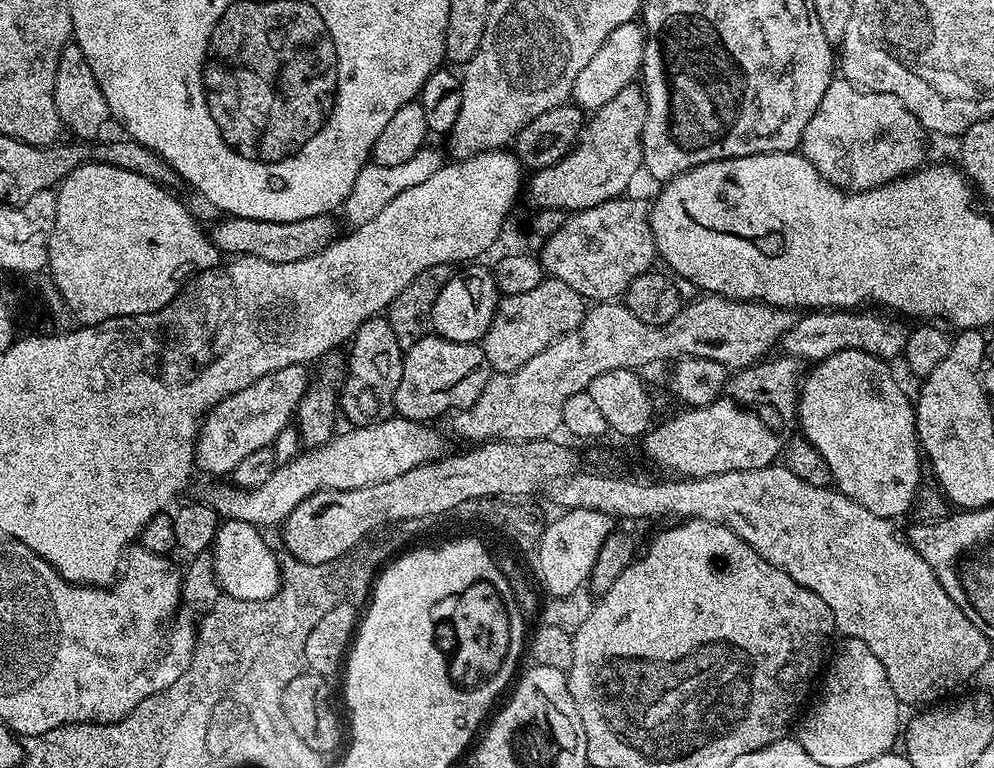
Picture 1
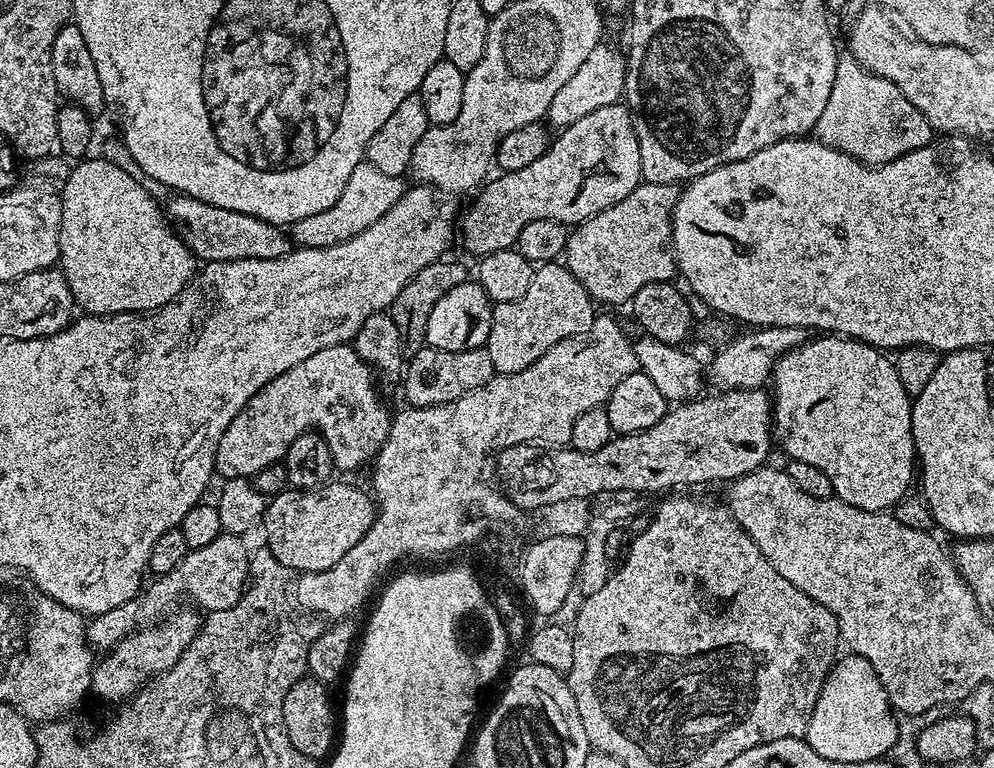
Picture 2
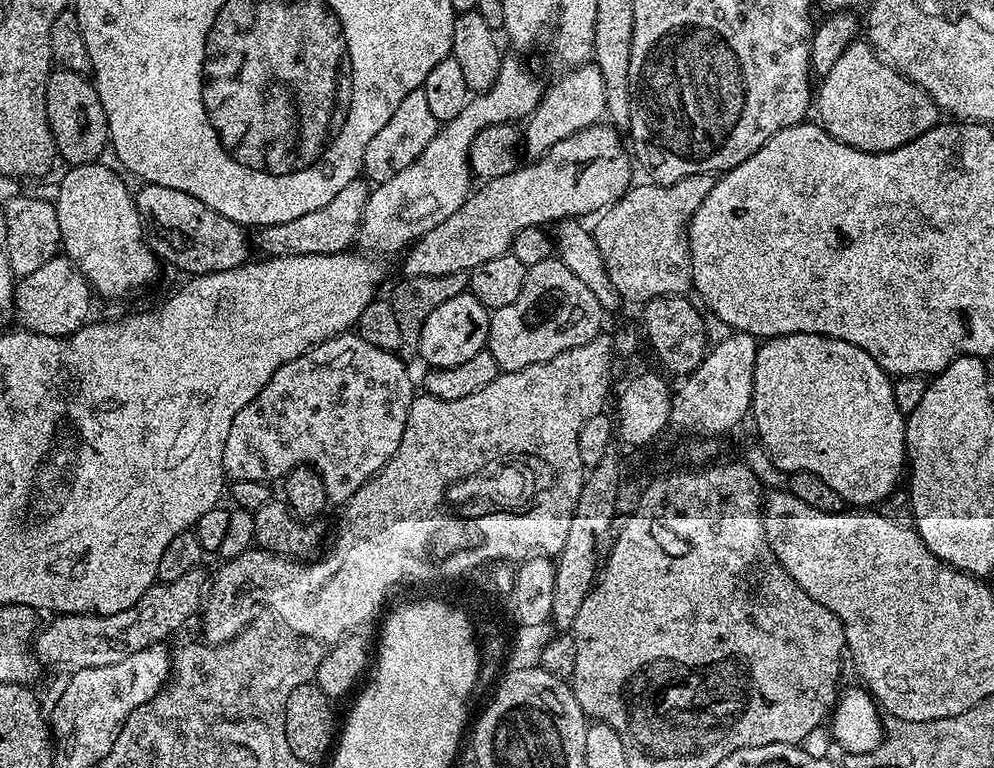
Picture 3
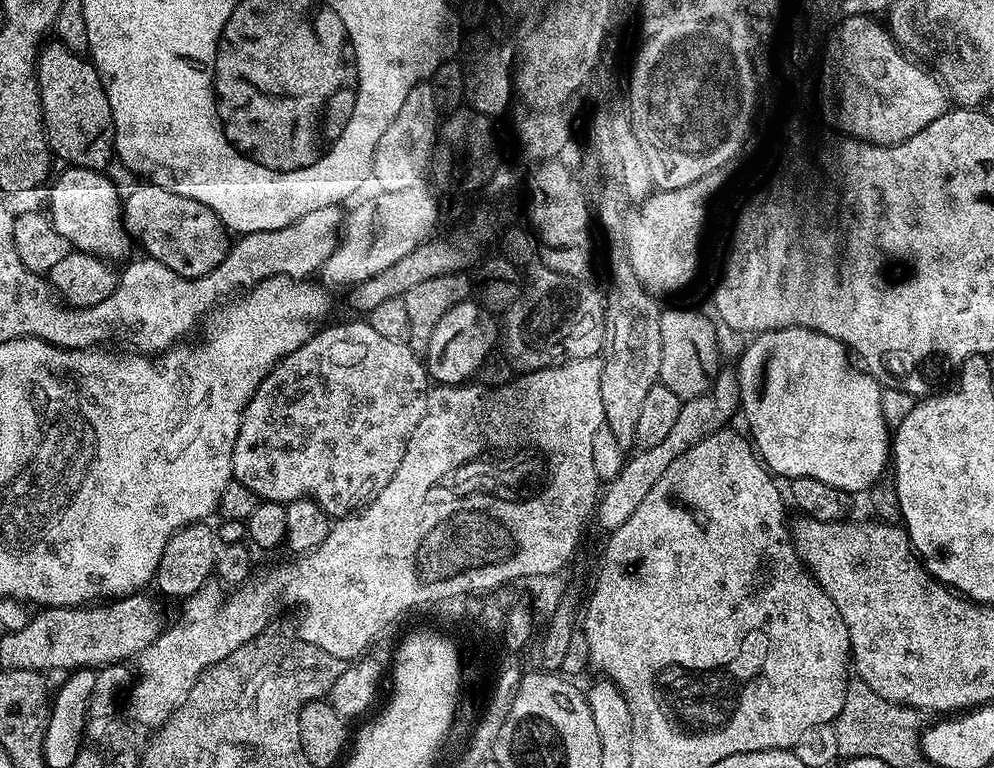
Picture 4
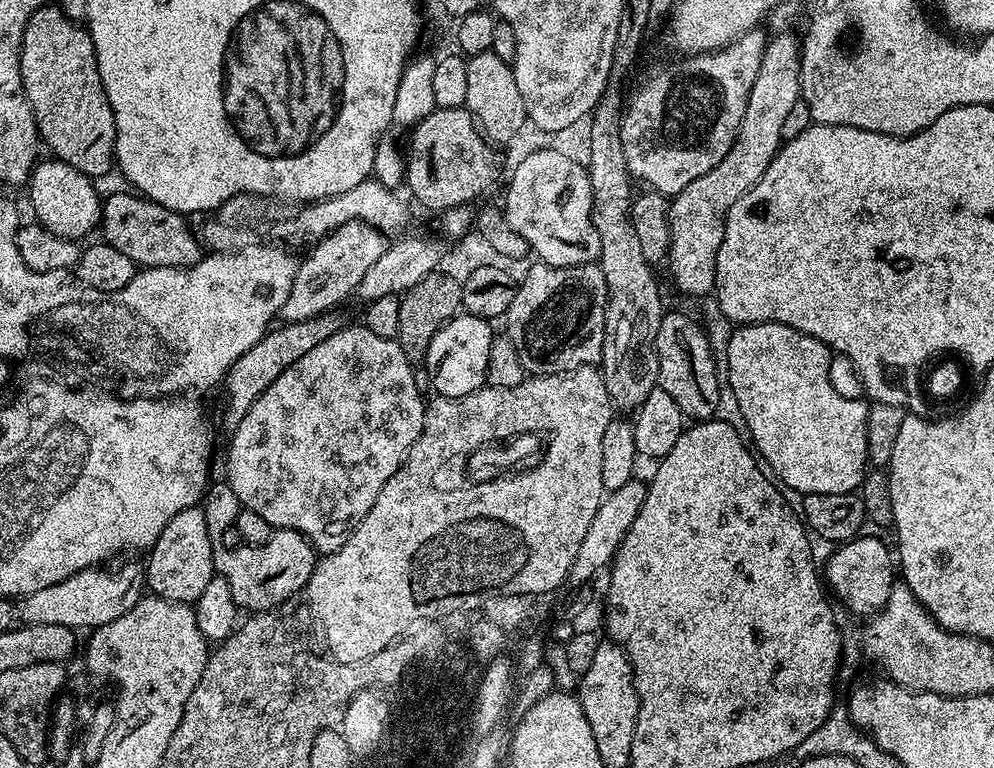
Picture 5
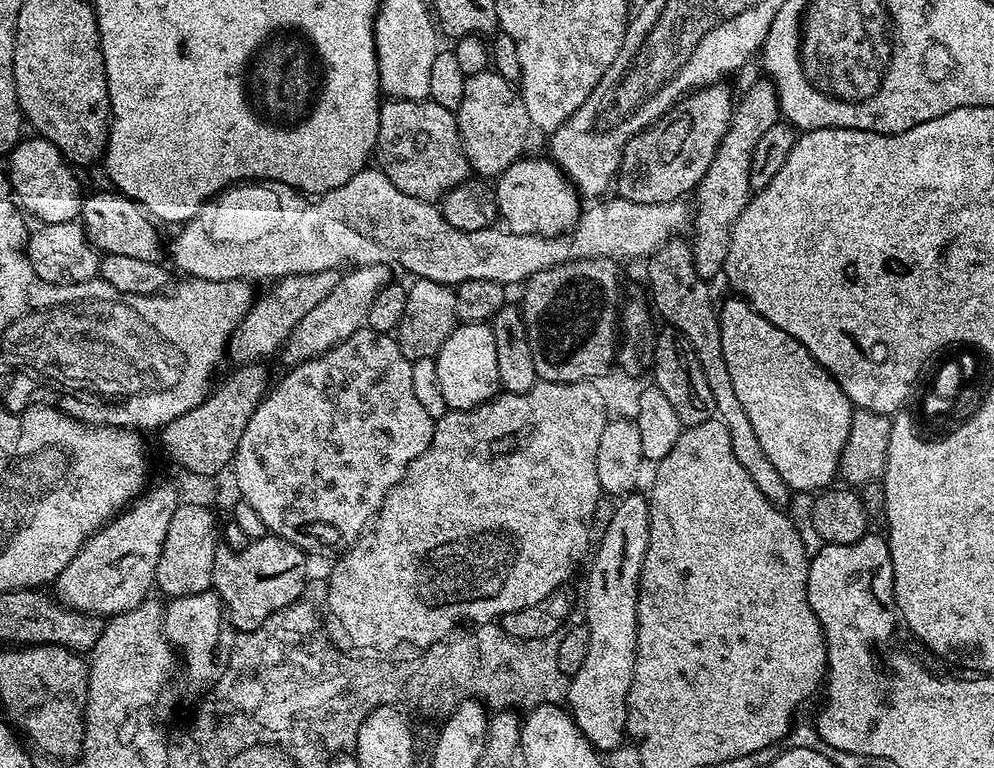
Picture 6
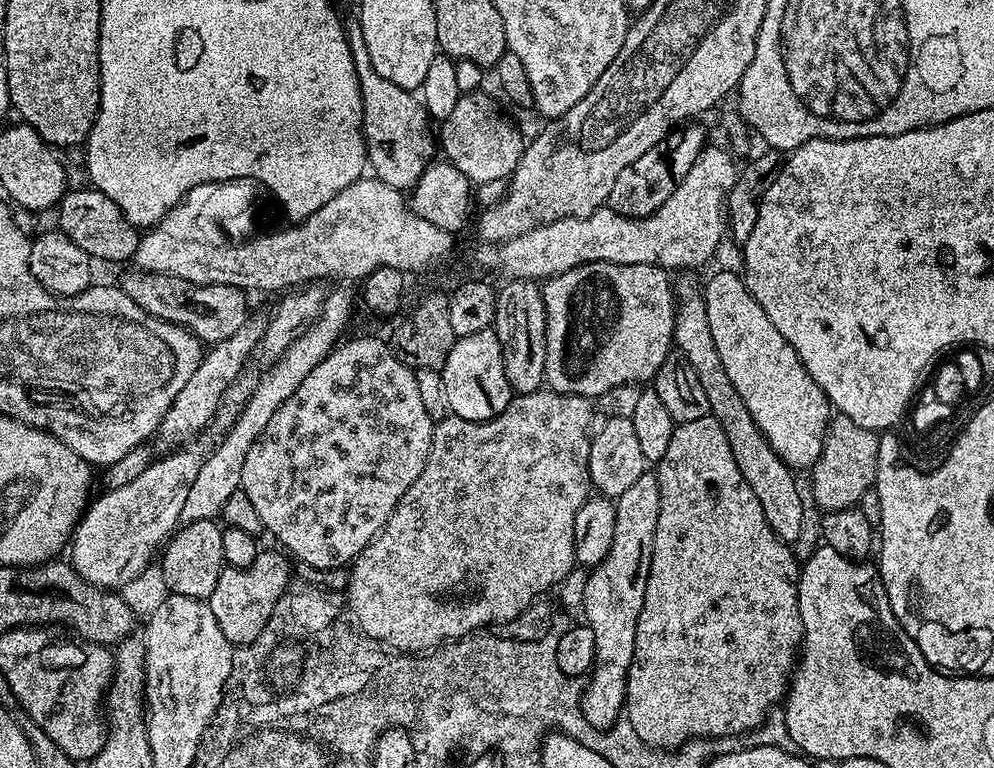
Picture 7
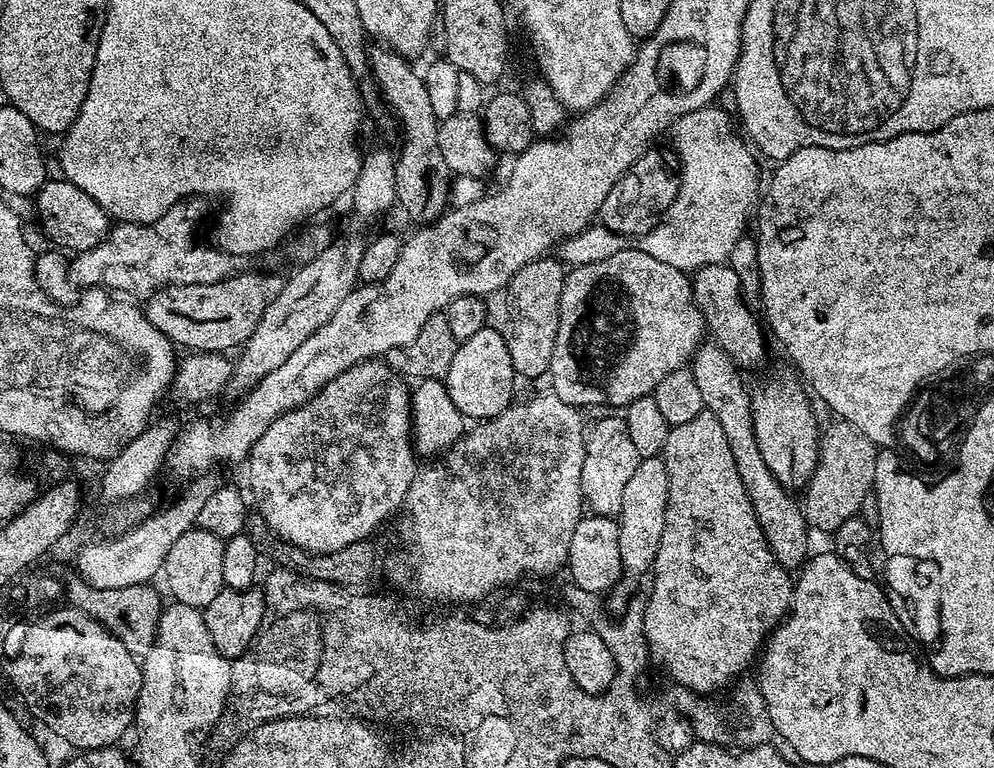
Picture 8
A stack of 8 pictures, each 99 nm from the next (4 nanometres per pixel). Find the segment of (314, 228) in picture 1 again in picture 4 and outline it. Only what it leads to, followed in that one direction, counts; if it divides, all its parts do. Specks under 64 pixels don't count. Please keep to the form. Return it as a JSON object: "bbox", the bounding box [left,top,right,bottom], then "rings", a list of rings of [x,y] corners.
{"bbox":[122,182,230,278],"rings":[[[140,182],[135,193],[122,201],[122,219],[129,237],[137,240],[151,259],[186,278],[210,274],[224,261],[230,247],[229,233],[214,210],[157,184]]]}

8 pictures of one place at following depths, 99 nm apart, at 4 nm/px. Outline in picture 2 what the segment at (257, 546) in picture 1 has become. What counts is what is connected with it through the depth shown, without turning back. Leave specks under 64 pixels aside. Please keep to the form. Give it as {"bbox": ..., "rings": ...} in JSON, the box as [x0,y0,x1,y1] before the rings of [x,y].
{"bbox":[86,534,250,650],"rings":[[[221,534],[207,546],[193,548],[182,562],[165,576],[156,576],[153,584],[143,589],[139,596],[106,614],[91,617],[86,624],[86,640],[93,649],[111,650],[133,632],[139,632],[161,619],[166,610],[177,603],[176,596],[189,596],[191,603],[205,613],[230,610],[230,606],[244,597],[250,584],[250,551],[239,536]]]}

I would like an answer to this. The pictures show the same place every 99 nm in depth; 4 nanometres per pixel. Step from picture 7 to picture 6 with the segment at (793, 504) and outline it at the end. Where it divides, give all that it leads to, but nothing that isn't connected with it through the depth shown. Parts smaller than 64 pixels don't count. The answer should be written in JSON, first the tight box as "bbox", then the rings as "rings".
{"bbox":[647,238,790,506],"rings":[[[673,238],[668,240],[657,252],[647,257],[648,288],[652,291],[650,304],[655,315],[670,328],[677,328],[694,346],[694,355],[698,357],[698,366],[702,366],[702,374],[706,374],[706,386],[710,386],[714,394],[716,416],[730,430],[730,446],[734,446],[734,456],[742,462],[742,470],[750,474],[754,486],[766,494],[771,504],[784,506],[789,503],[790,489],[782,482],[782,474],[766,458],[766,450],[758,443],[754,435],[754,426],[750,418],[746,418],[746,410],[742,402],[738,402],[738,393],[734,390],[734,381],[730,378],[730,369],[726,366],[726,357],[722,354],[722,334],[720,333],[720,317],[717,305],[712,305],[712,292],[709,281],[698,274],[696,263],[692,257],[692,245],[687,239]]]}

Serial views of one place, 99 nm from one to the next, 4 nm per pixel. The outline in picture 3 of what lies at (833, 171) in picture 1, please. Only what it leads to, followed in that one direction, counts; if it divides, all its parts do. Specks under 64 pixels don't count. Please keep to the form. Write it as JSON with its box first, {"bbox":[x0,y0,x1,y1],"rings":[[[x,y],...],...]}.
{"bbox":[814,42,942,152],"rings":[[[857,42],[834,62],[830,74],[826,74],[819,81],[818,91],[814,96],[814,112],[817,112],[820,127],[826,129],[838,142],[846,146],[854,146],[863,152],[889,152],[895,148],[906,146],[931,128],[941,123],[942,113],[940,108],[914,82],[910,82],[891,64],[881,60],[872,51],[871,44]]]}

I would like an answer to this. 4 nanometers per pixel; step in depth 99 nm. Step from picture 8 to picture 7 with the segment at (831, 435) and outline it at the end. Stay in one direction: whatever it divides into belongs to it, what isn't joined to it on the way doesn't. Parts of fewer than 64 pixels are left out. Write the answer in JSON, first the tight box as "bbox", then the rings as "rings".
{"bbox":[811,414,880,512],"rings":[[[839,414],[828,421],[828,430],[824,434],[822,454],[811,469],[814,488],[814,500],[824,512],[837,512],[842,508],[859,505],[862,494],[876,482],[878,466],[878,446],[880,436],[858,422]]]}

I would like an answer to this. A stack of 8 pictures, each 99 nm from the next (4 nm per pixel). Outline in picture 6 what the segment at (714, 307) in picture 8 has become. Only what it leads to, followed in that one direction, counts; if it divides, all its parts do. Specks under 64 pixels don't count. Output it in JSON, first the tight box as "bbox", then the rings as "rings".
{"bbox":[718,299,854,493],"rings":[[[731,299],[724,305],[721,303],[718,308],[722,354],[730,369],[738,402],[742,402],[746,418],[750,418],[754,426],[758,443],[762,450],[766,450],[766,458],[770,458],[778,474],[782,474],[782,482],[786,482],[792,492],[815,493],[817,490],[827,489],[837,479],[840,470],[840,459],[846,446],[846,438],[850,434],[854,405],[840,389],[836,379],[813,358],[806,345],[798,342],[798,338],[774,326],[772,320],[759,316],[748,305],[747,300]]]}

